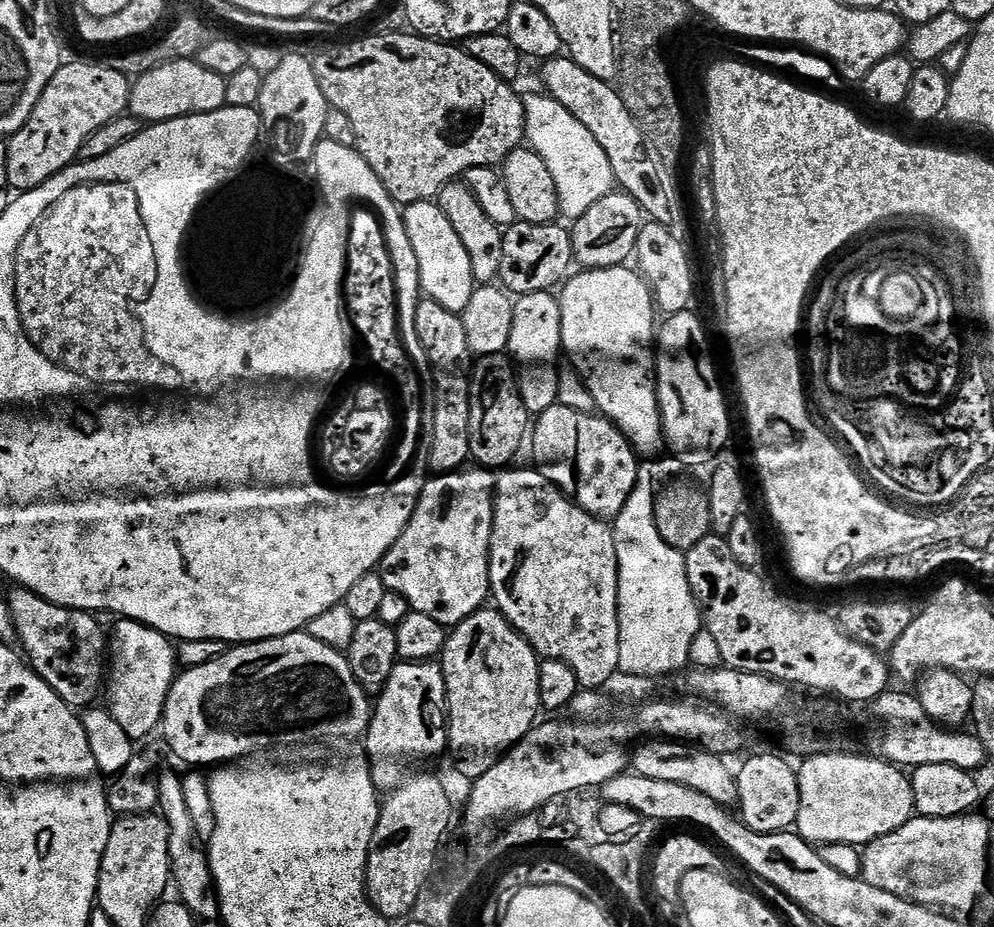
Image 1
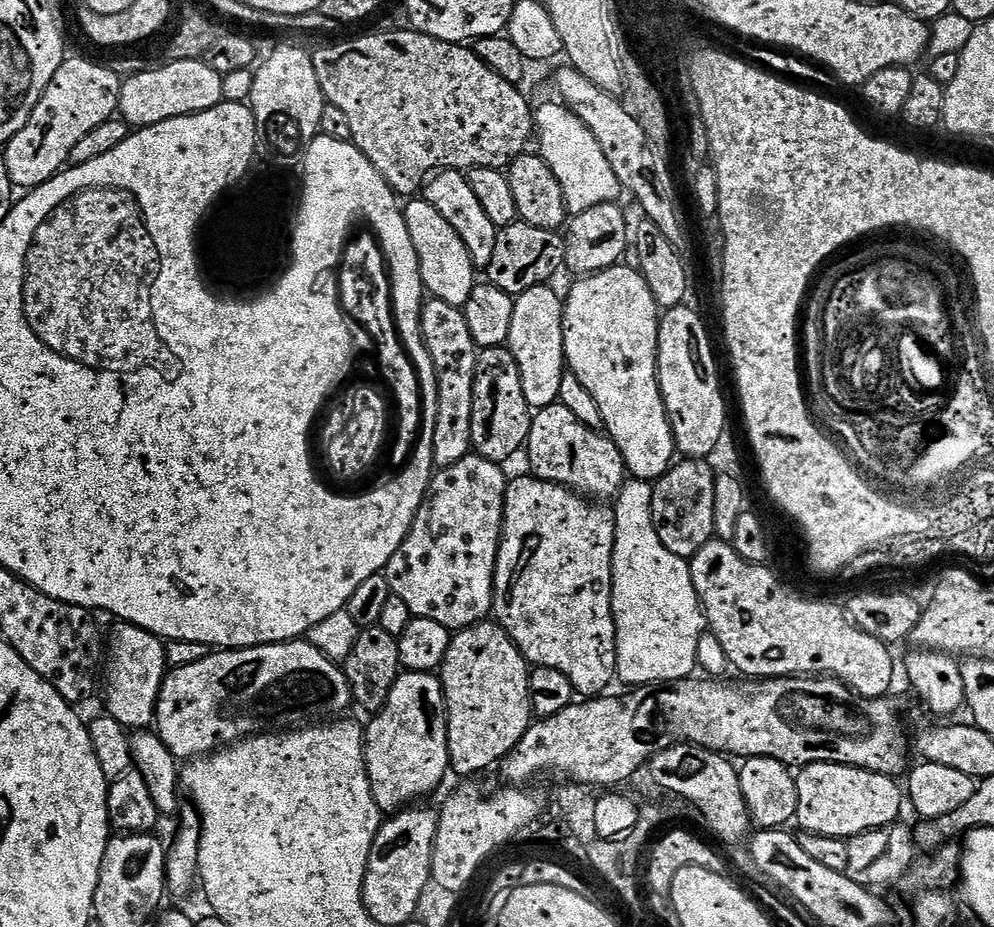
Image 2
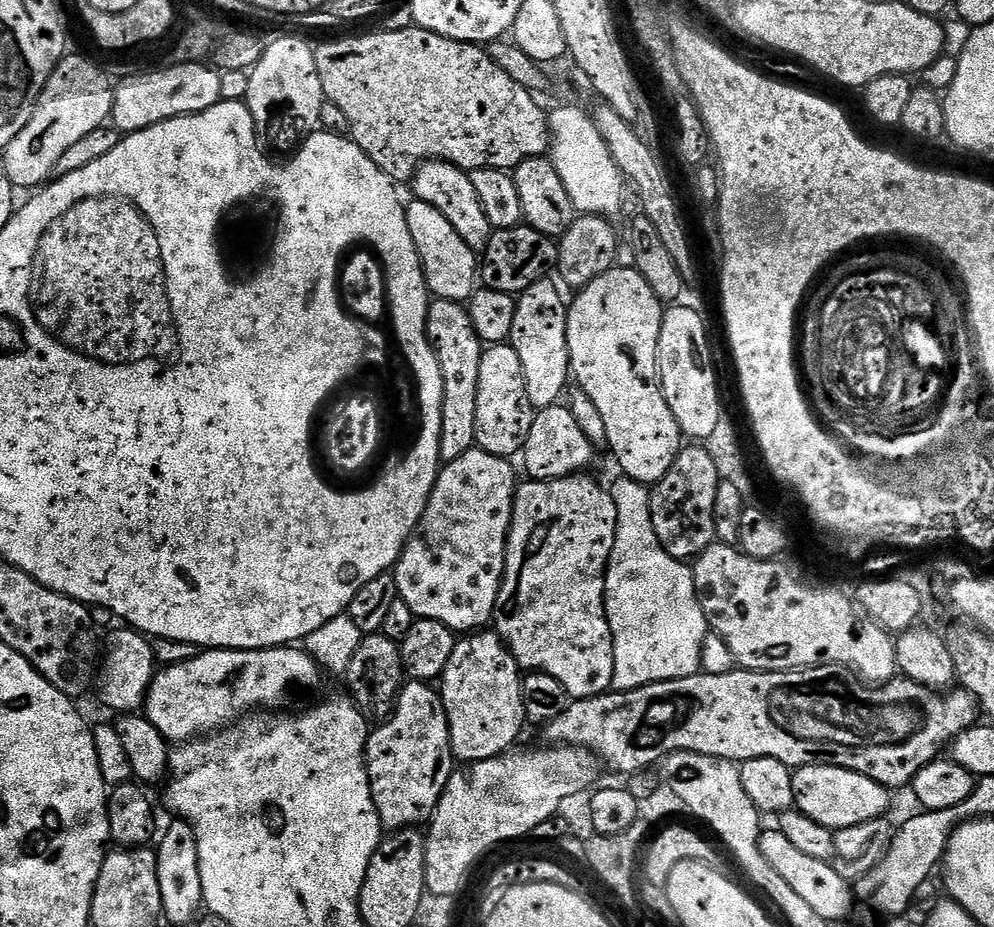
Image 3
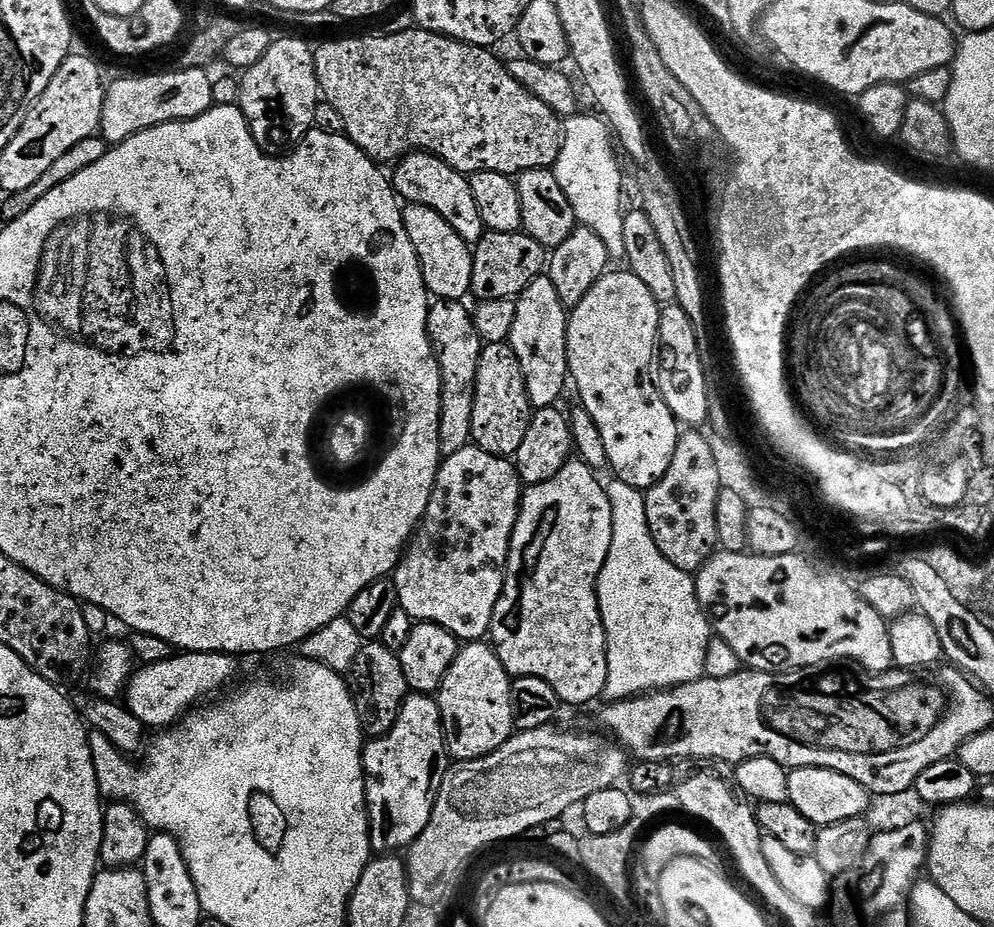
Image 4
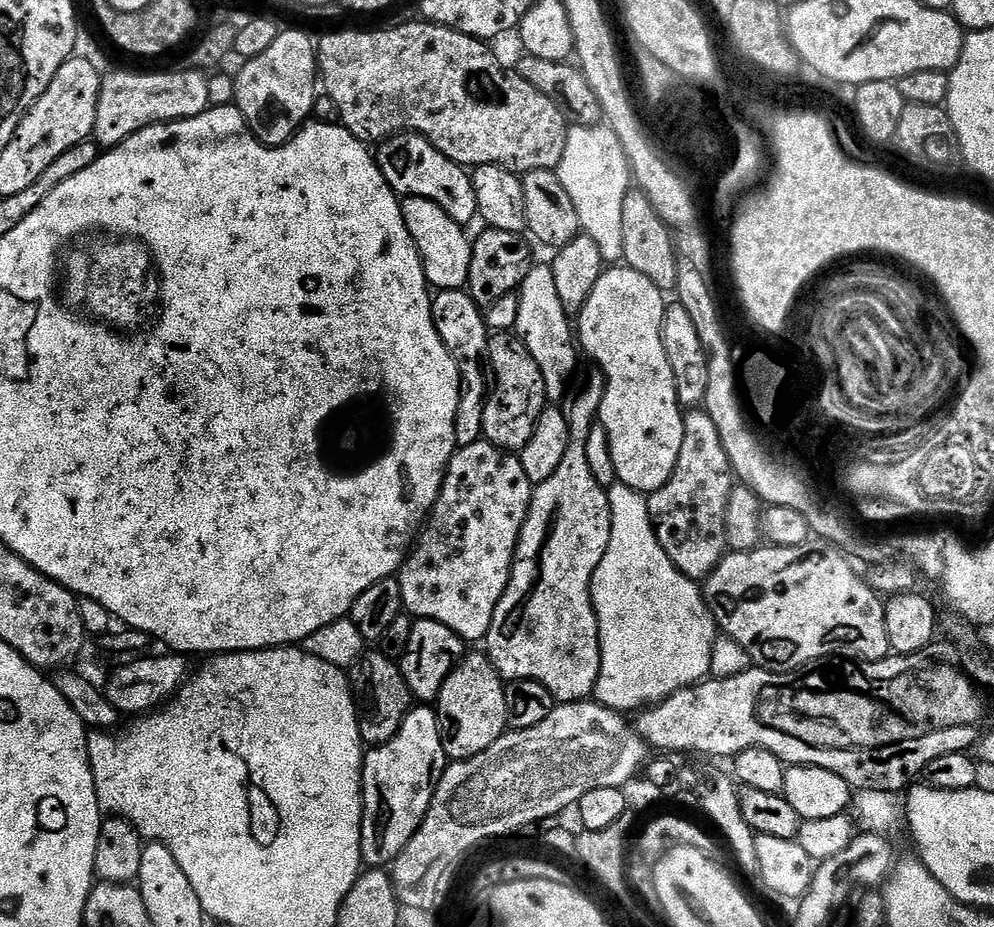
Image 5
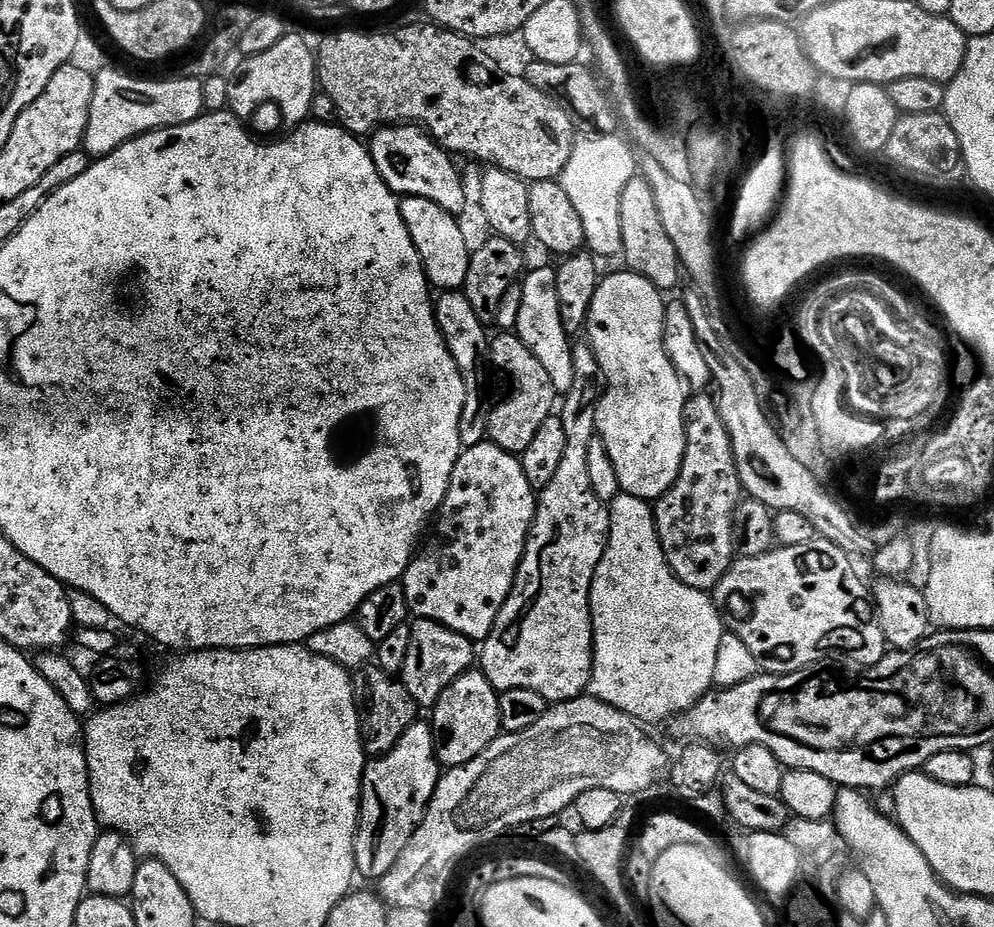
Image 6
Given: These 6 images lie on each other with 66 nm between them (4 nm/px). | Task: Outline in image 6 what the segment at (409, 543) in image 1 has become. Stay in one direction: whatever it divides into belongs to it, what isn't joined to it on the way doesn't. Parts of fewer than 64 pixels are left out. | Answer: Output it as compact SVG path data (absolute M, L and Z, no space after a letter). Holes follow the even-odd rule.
M485 442L476 444L472 448L464 448L460 453L458 462L454 466L454 474L450 478L450 486L446 490L446 498L443 504L440 505L439 516L435 521L435 524L437 523L436 533L433 534L432 541L428 545L425 543L413 555L412 561L408 564L408 569L404 571L402 583L406 590L406 602L408 603L409 613L421 620L438 622L458 634L467 636L473 642L484 641L490 634L490 630L494 626L494 622L498 618L498 614L502 610L502 606L506 602L506 598L516 581L516 575L520 569L520 559L524 557L524 547L528 541L528 531L532 528L532 519L536 516L537 499L537 493L530 486L530 482L522 470L519 455L507 453L506 450L500 449L494 442Z

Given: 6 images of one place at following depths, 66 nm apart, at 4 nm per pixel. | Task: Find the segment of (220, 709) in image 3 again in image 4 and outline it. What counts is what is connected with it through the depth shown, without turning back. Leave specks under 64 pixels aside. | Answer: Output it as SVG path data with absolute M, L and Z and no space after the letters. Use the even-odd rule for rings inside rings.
M185 652L173 654L170 659L153 664L145 664L137 667L132 673L132 679L128 681L126 689L126 706L138 718L138 722L144 724L145 729L167 730L180 723L201 702L215 697L219 688L227 689L232 679L236 676L237 657L222 652Z

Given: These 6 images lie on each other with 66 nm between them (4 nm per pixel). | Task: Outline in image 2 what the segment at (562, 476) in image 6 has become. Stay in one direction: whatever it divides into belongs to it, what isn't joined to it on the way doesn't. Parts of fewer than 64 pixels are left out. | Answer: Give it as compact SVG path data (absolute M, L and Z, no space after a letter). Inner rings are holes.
M535 475L509 479L506 498L504 499L504 525L500 535L500 549L496 559L496 592L492 596L492 612L495 623L501 624L510 634L514 646L527 658L529 665L538 668L560 670L570 678L577 693L584 698L595 698L607 693L616 680L616 623L612 617L612 555L616 537L616 513L611 507L589 502L585 497L560 484L551 484Z

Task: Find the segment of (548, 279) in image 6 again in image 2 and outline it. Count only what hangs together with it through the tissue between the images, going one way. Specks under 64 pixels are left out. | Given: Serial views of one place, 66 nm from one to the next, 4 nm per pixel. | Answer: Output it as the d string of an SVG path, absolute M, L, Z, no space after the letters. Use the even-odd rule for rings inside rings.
M539 284L514 299L514 315L506 345L518 362L522 374L522 394L534 410L557 403L562 378L566 371L564 359L564 300L548 284Z

